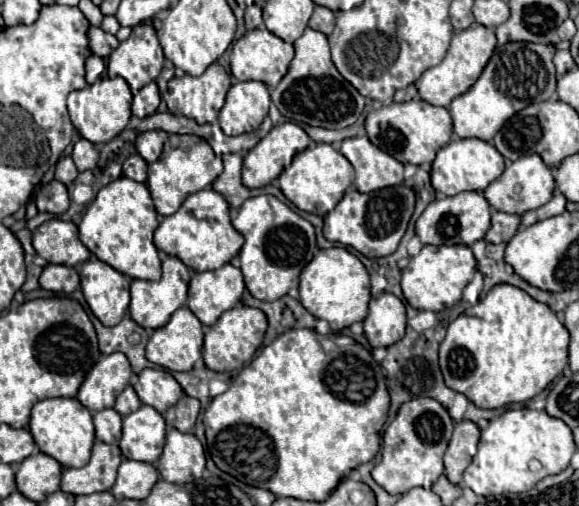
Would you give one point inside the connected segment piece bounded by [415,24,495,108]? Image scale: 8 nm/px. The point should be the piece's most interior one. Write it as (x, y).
(470, 49)

